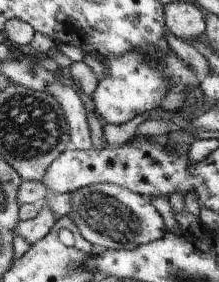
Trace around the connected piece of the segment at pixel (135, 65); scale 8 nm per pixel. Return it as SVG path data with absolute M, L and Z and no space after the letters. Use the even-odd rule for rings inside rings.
M139 48L119 58L102 58L100 61L107 67L107 74L97 81L90 98L94 104L94 113L104 123L120 125L136 115L158 107L158 102L164 97L166 91L177 91L198 86L193 70L174 53L165 54L153 48ZM152 56L161 61L161 65L152 68L145 63L145 57Z

